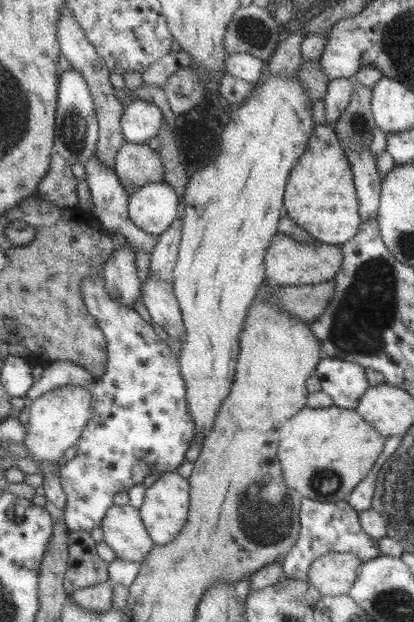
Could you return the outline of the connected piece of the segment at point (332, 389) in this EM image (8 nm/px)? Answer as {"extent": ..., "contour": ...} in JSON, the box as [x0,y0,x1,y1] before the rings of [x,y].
{"extent":[313,356,369,410],"contour":[[[323,356],[313,375],[319,380],[321,391],[332,399],[333,406],[354,410],[369,386],[365,370],[358,363]]]}

